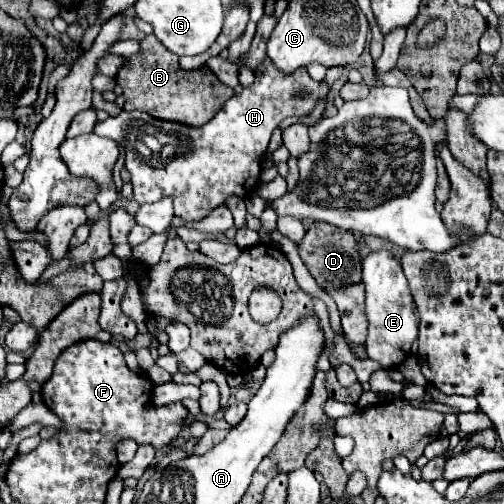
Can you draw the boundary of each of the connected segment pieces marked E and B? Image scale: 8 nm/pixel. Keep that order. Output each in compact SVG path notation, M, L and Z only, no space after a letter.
M390 251L368 253L362 261L362 281L366 285L366 317L368 317L368 357L388 369L396 369L412 349L418 335L418 323L412 311L412 295L402 273L400 261Z
M146 35L140 41L140 51L136 55L124 57L124 65L116 73L116 83L122 87L122 95L126 99L124 111L140 109L156 119L190 127L206 125L222 109L224 101L234 95L234 91L222 85L206 67L184 71L178 65L178 55L170 53L154 35Z

